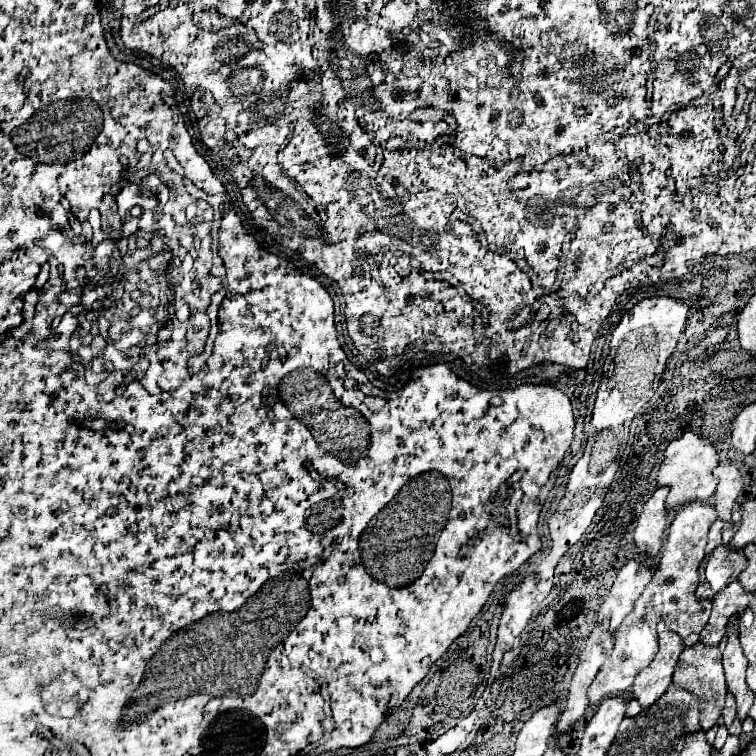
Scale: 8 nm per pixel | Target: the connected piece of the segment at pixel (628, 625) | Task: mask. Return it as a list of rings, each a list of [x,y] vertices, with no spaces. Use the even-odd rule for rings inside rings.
[[[691,502],[675,514],[667,532],[667,540],[661,550],[659,566],[653,572],[653,580],[645,588],[645,592],[637,598],[635,608],[617,628],[611,658],[607,658],[607,662],[601,666],[591,688],[587,690],[589,706],[597,706],[609,694],[623,694],[631,688],[637,670],[649,666],[657,654],[655,626],[661,620],[691,620],[691,632],[701,632],[705,628],[711,614],[711,602],[695,598],[695,588],[699,584],[697,566],[705,556],[707,532],[715,520],[717,520],[715,508],[703,502]]]

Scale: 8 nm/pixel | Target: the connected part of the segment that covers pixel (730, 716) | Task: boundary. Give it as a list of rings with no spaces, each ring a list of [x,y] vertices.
[[[731,692],[727,694],[727,702],[725,702],[725,710],[723,710],[723,720],[725,720],[725,726],[729,728],[731,722],[735,720],[737,716],[737,708],[735,708],[735,698],[731,696]]]

